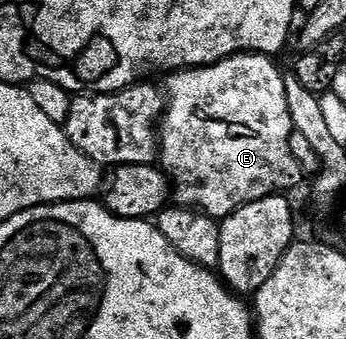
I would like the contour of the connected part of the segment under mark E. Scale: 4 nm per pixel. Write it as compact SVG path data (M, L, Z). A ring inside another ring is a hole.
M242 54L240 56L229 56L226 60L219 61L218 64L206 64L203 68L177 70L166 79L170 80L166 84L163 84L163 91L167 97L167 107L165 115L161 117L161 126L159 129L159 160L171 177L173 187L171 192L172 199L180 207L196 208L197 211L206 212L208 216L220 222L235 210L239 210L251 202L259 202L259 198L289 194L292 193L292 188L300 186L301 180L303 180L303 173L299 162L295 160L295 155L292 153L295 112L291 104L289 108L289 92L285 89L285 80L281 77L280 70L273 63L274 61L267 56Z

